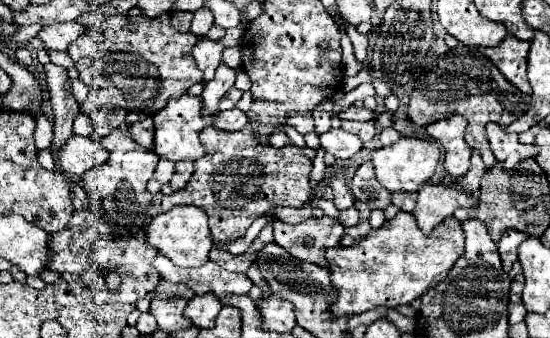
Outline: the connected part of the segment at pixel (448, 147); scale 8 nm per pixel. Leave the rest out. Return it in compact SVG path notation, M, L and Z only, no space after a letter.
M453 115L449 119L431 123L425 127L427 133L437 139L445 151L445 169L453 175L465 175L469 169L469 157L471 149L465 141L465 129L467 129L467 119Z

